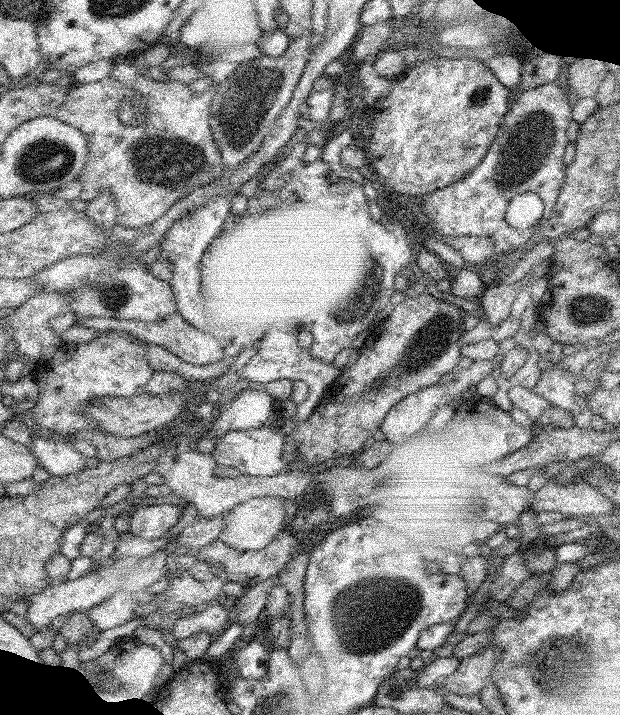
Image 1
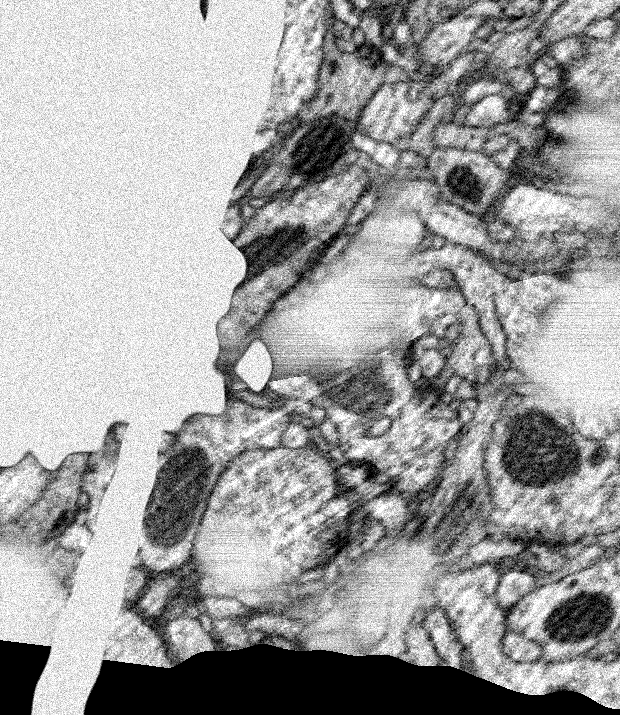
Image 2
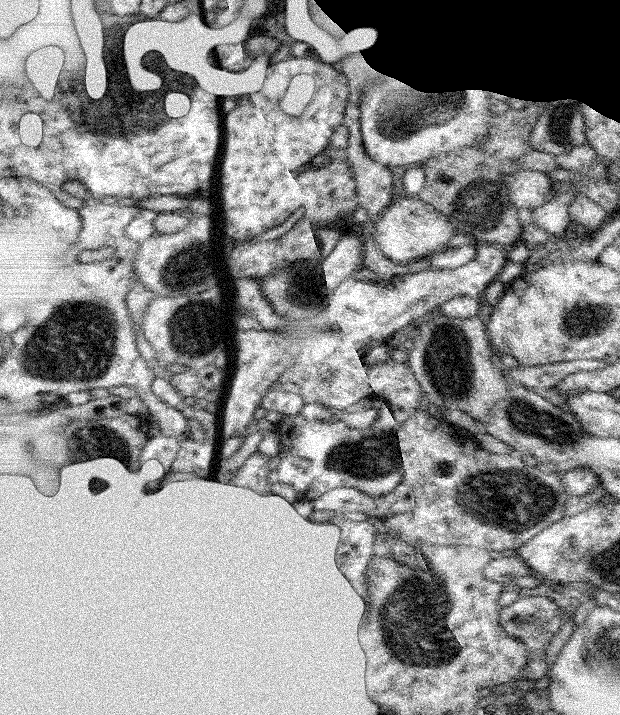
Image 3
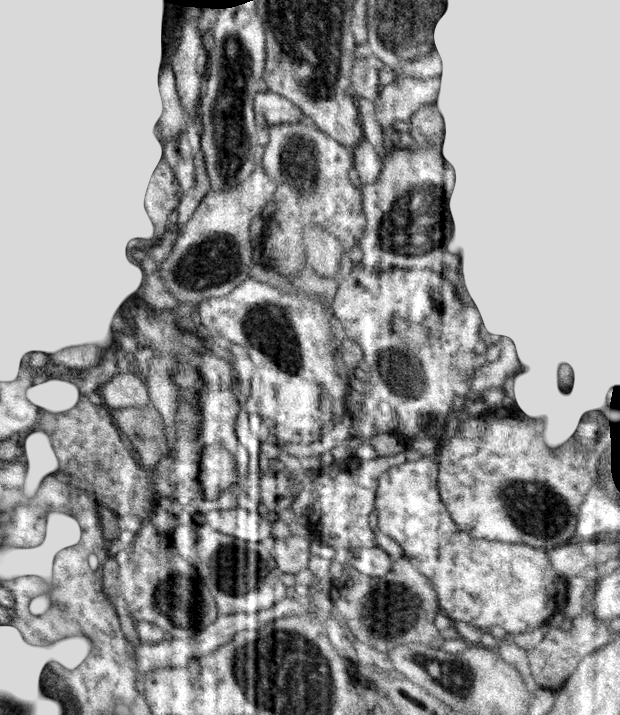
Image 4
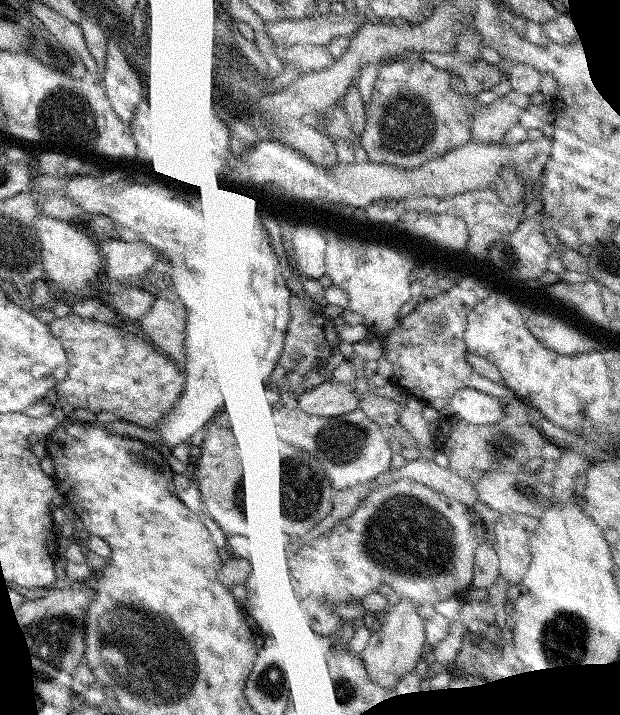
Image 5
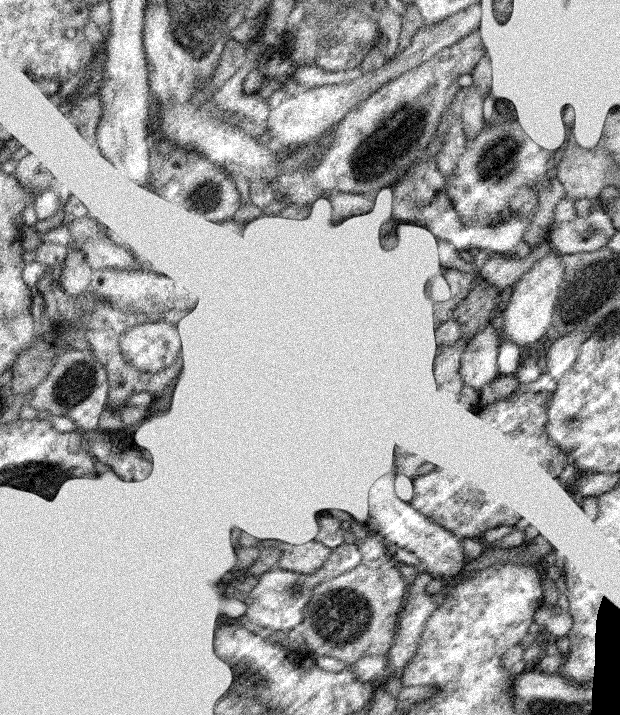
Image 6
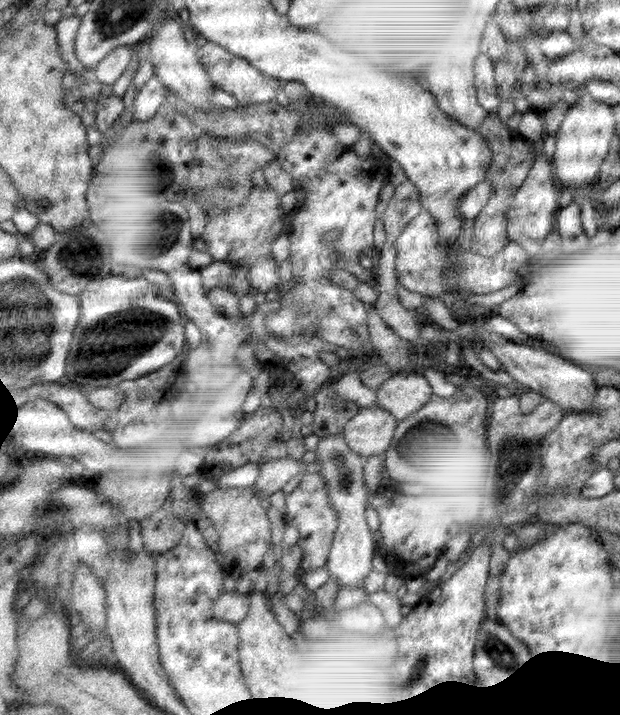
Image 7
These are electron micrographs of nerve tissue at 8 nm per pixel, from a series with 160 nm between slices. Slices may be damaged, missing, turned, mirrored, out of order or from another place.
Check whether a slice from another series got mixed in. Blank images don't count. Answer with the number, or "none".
none

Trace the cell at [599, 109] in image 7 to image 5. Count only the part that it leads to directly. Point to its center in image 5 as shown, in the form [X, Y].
[71, 259]

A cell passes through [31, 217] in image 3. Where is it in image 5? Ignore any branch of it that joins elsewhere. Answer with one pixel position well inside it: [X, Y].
[268, 687]

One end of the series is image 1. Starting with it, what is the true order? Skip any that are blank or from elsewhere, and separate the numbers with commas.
1, 2, 3, 4, 5, 6, 7

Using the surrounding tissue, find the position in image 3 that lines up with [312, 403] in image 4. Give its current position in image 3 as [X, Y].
[292, 461]

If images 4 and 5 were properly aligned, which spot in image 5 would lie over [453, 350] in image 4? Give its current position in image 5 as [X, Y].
[483, 238]

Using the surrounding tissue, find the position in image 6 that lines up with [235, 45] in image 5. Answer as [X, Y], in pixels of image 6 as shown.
[383, 91]

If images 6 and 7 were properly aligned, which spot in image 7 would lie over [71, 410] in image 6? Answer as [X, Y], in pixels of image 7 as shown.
[156, 253]

